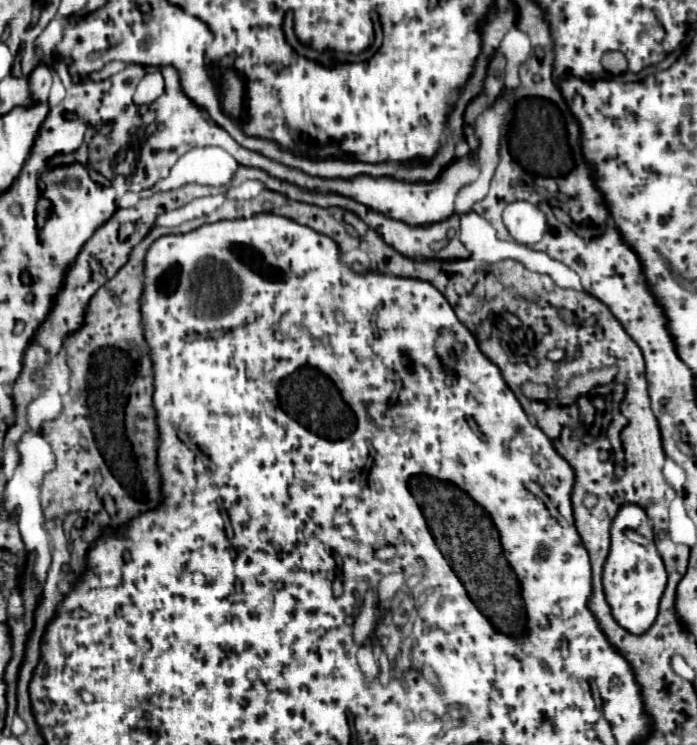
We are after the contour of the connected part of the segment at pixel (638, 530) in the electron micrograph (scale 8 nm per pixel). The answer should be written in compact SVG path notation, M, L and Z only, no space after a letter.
M638 505L620 507L612 531L610 553L602 573L604 595L610 605L612 617L630 633L646 633L658 615L658 603L666 587L666 569L654 545L654 533L648 515Z

